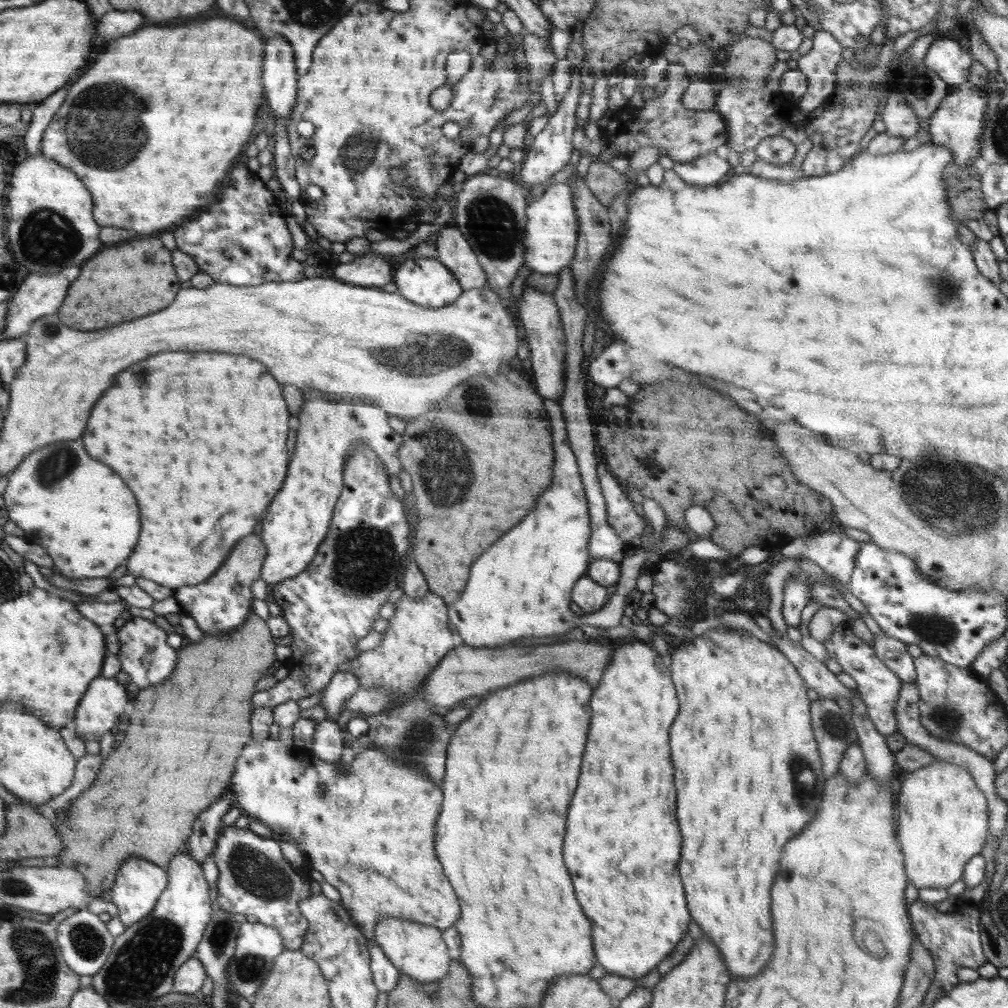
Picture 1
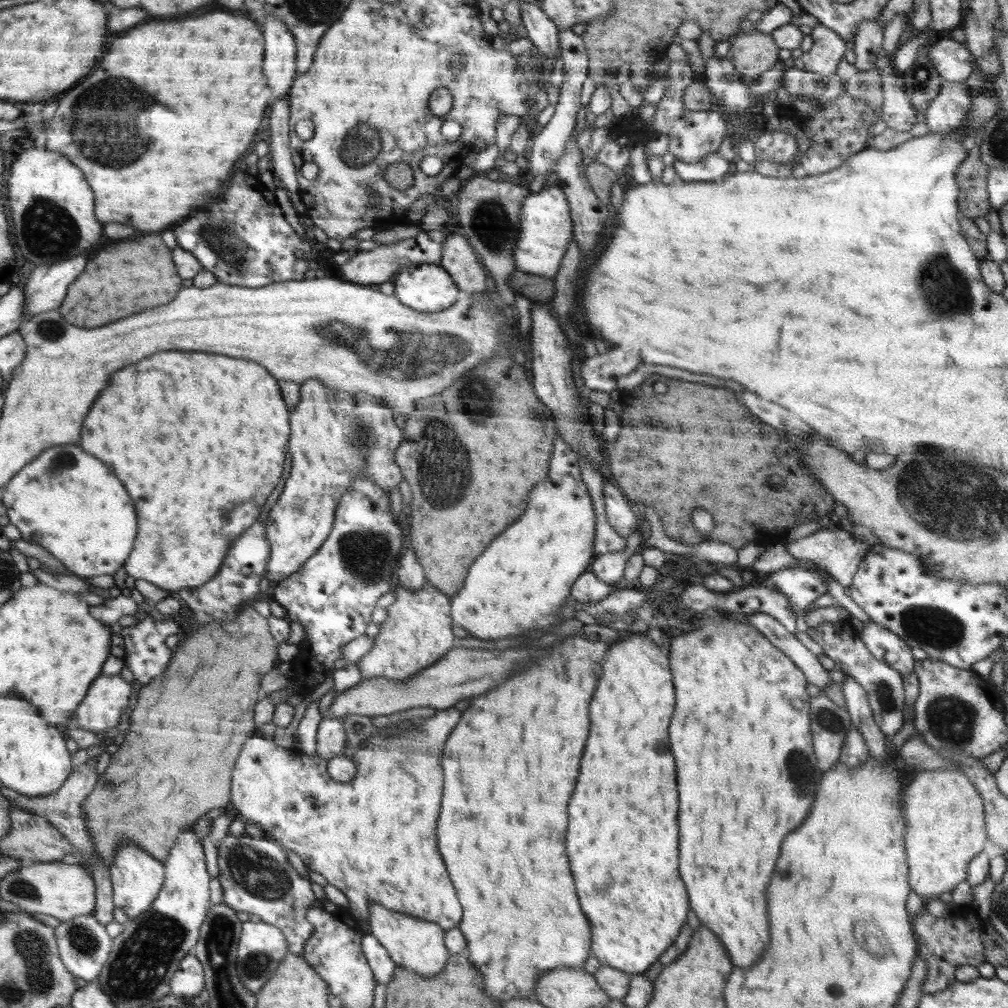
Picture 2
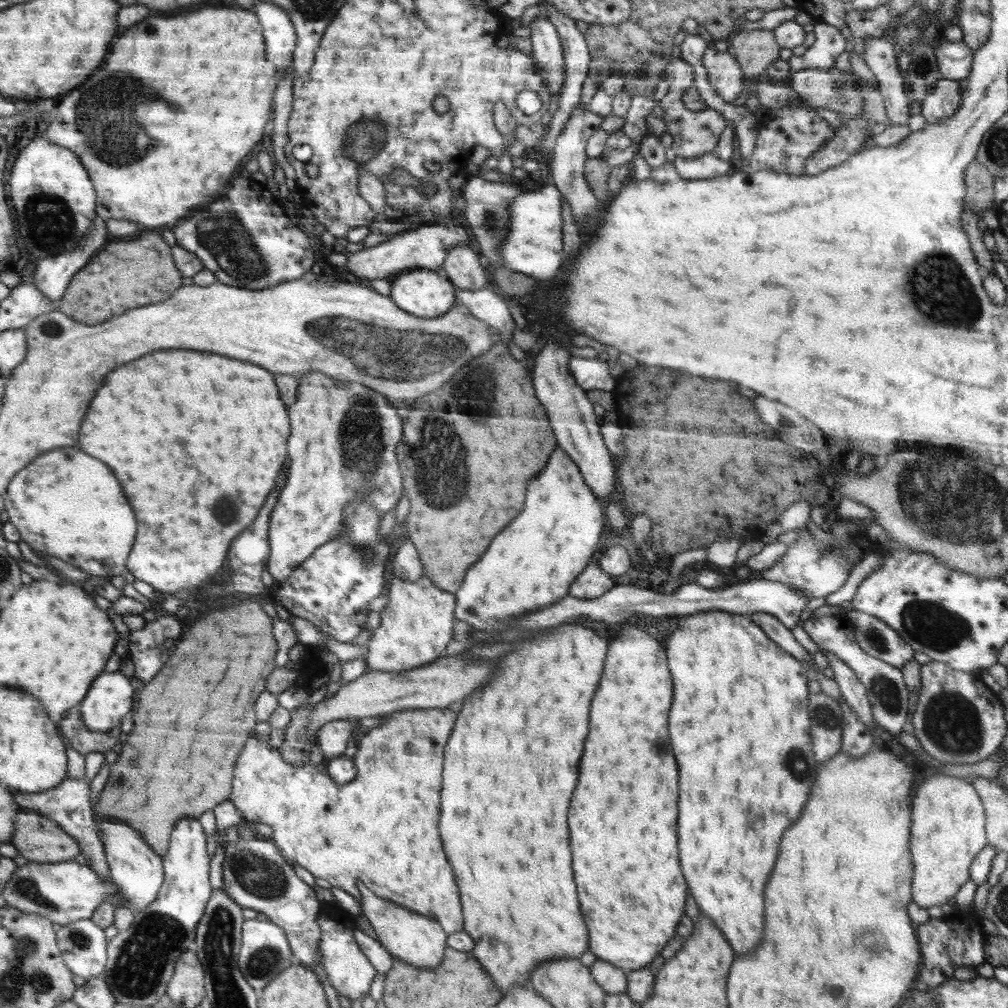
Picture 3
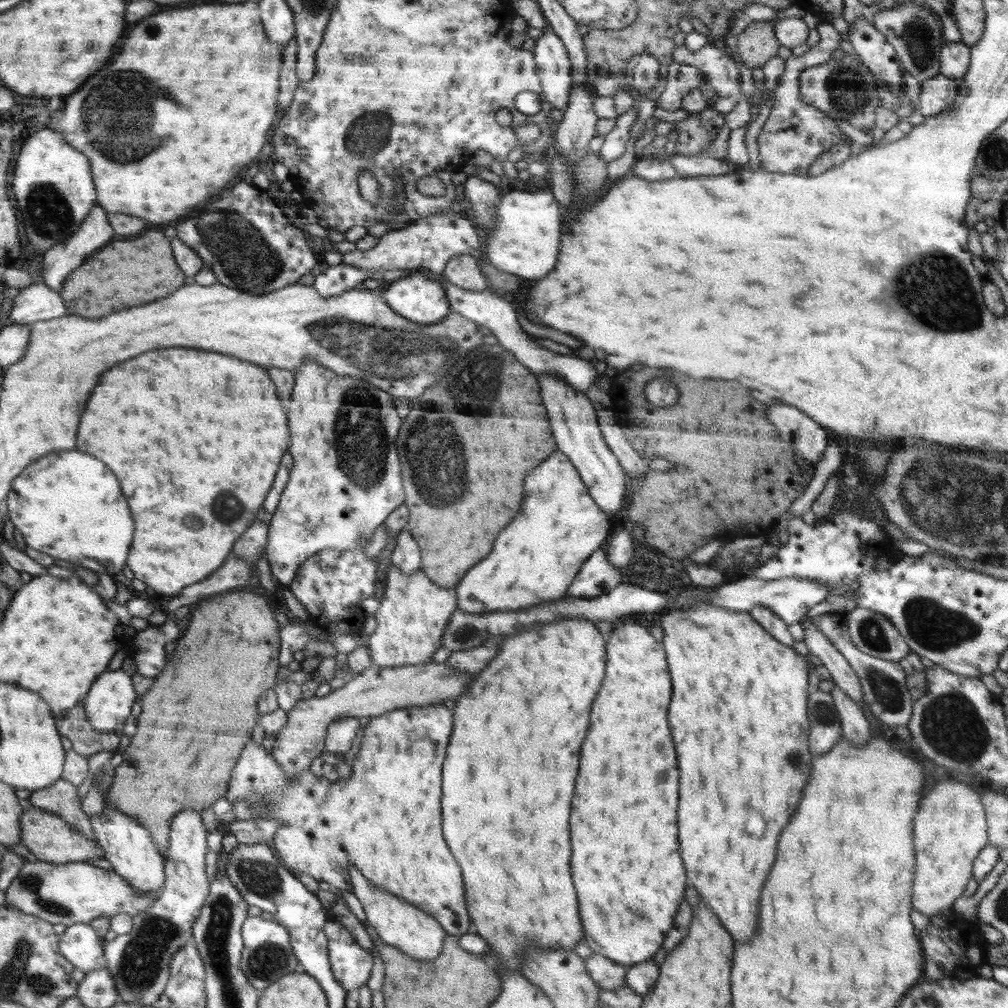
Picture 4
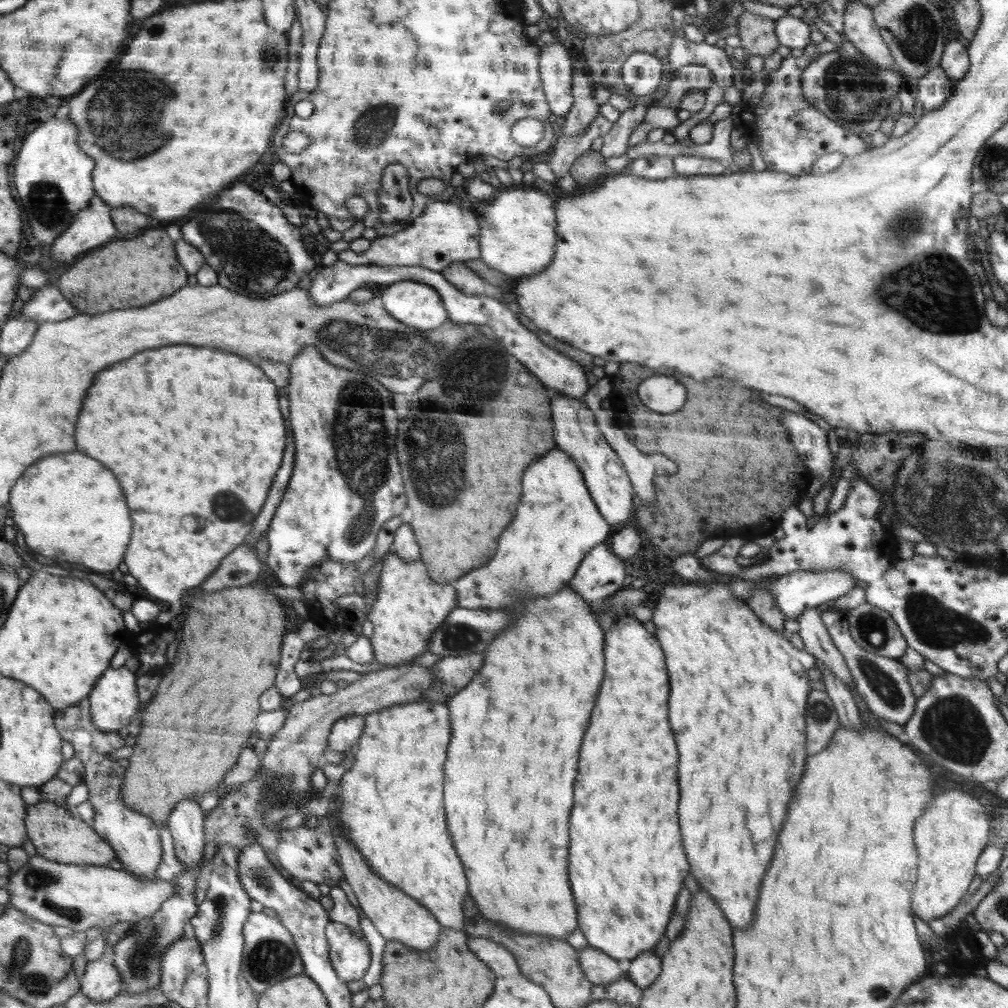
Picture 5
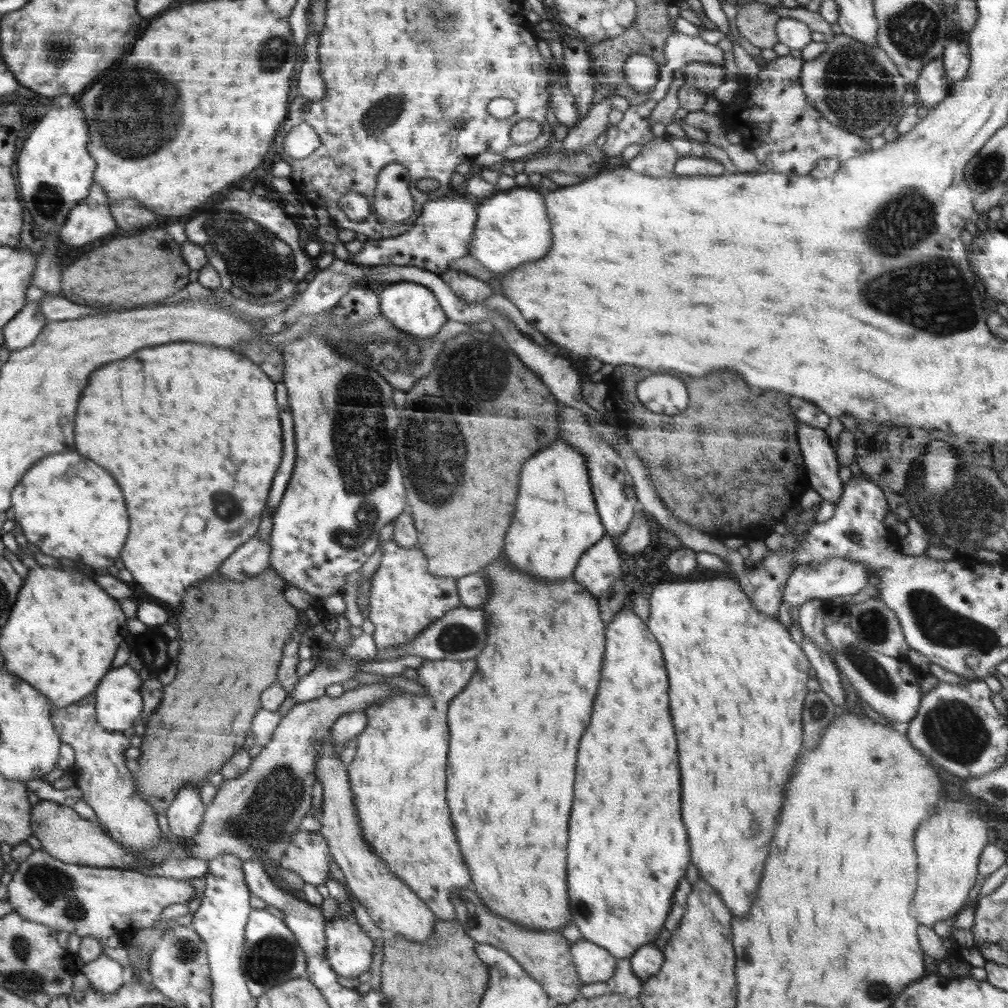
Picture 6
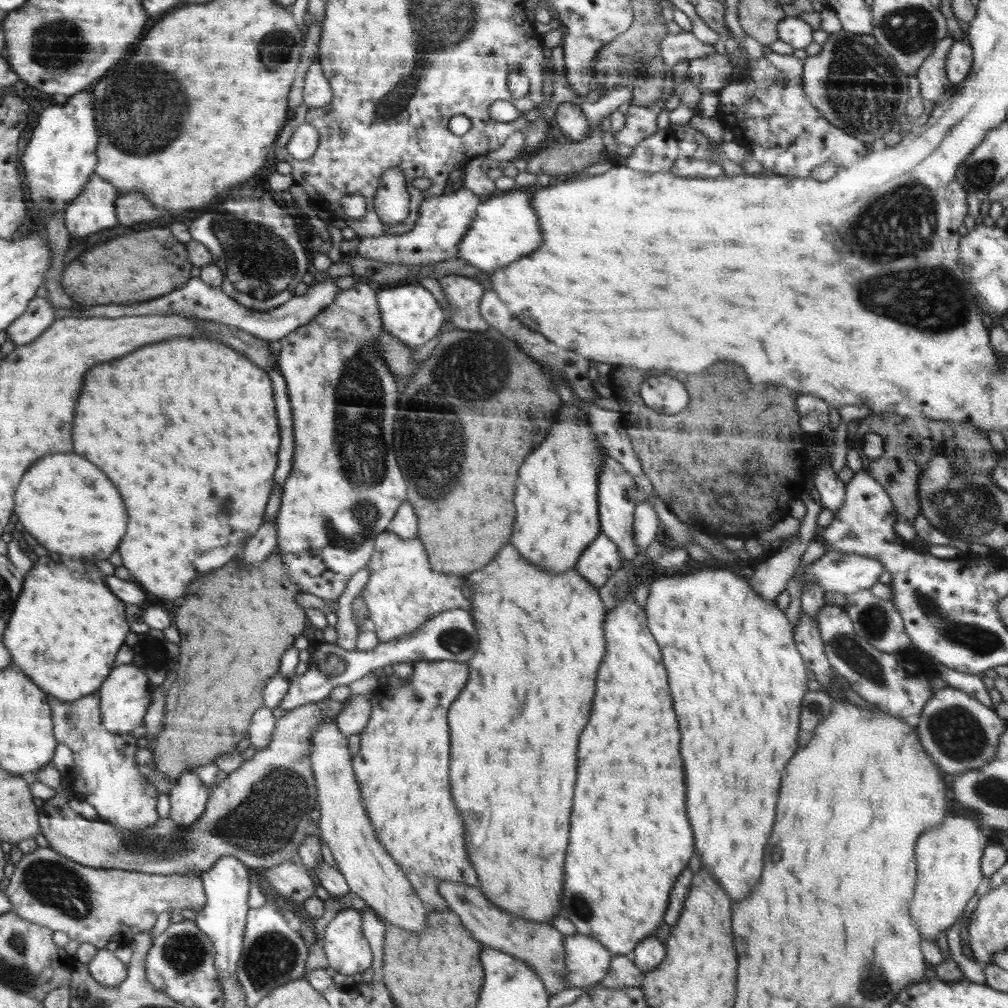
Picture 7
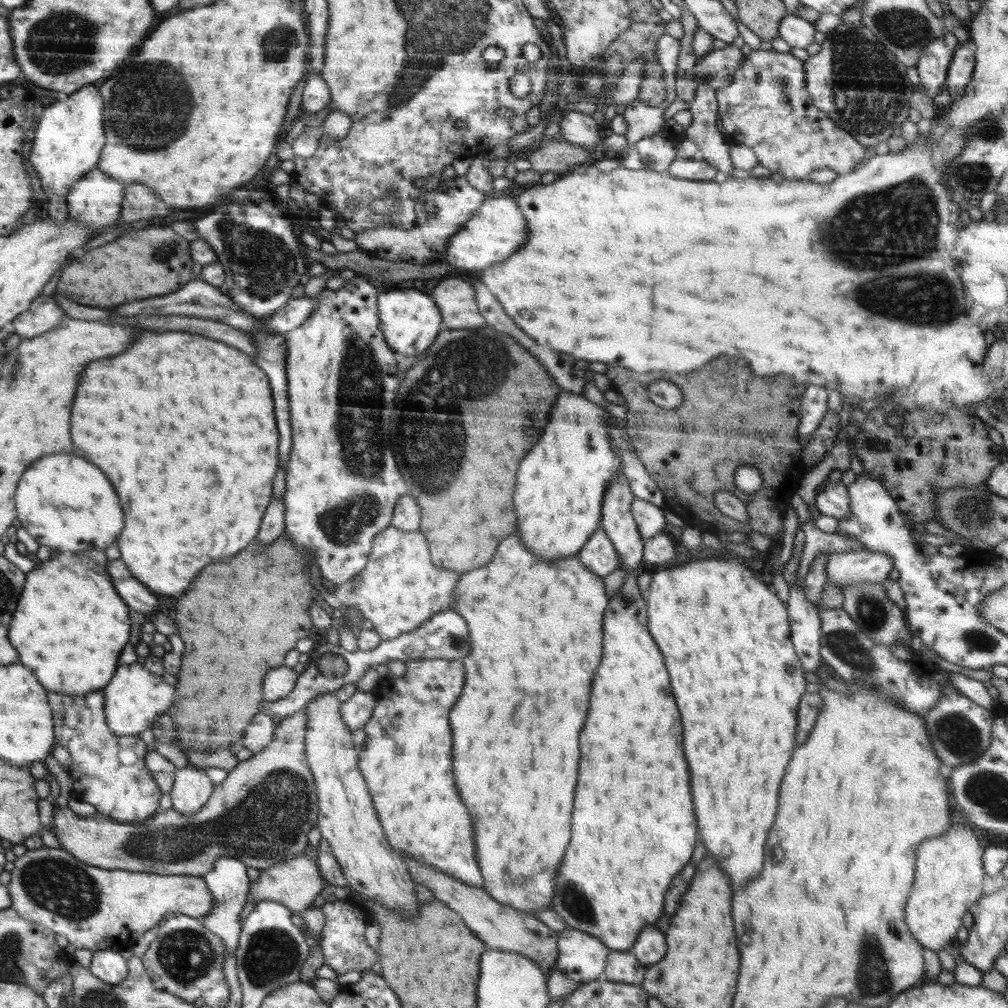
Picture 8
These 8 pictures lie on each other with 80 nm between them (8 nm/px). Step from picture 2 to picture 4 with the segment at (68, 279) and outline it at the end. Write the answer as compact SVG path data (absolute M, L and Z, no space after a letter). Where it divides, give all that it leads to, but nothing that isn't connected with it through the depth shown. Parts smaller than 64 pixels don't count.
M96 204L81 225L82 230L78 230L70 242L46 252L42 262L42 282L48 288L59 293L66 276L82 266L82 262L90 256L88 252L94 252L112 240L114 230L108 224L108 218L108 212Z

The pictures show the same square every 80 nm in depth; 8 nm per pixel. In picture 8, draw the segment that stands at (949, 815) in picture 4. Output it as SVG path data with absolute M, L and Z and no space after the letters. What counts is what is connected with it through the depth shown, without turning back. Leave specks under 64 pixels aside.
M963 820L951 825L944 834L923 840L918 847L914 884L906 901L906 924L923 947L938 952L946 946L950 947L952 939L957 938L956 933L962 926L964 914L969 912L975 902L983 896L982 881L986 875L983 869L984 849L974 830Z

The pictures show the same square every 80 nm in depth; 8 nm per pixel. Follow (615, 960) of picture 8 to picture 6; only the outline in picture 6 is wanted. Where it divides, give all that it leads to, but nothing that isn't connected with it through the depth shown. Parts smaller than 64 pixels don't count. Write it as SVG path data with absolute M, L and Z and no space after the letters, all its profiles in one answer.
M617 959L615 975L605 984L592 983L588 992L592 996L603 994L623 994L624 996L639 996L643 982L633 973L629 959Z

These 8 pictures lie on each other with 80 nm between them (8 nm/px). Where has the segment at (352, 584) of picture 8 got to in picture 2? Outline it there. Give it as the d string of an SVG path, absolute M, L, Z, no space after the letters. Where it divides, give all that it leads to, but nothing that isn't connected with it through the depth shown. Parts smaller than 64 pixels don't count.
M430 581L425 582L425 586L418 591L408 591L399 584L392 592L396 594L396 600L386 608L388 618L374 637L371 651L356 663L363 680L374 677L405 680L414 677L440 661L454 642L448 595L438 591Z

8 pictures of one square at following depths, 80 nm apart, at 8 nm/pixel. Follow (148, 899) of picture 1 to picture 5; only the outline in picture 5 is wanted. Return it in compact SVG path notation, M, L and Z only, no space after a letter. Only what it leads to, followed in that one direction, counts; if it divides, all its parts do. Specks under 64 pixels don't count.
M86 698L69 706L58 713L56 718L57 730L61 731L75 750L75 757L85 764L83 783L89 790L88 801L94 806L95 816L91 826L102 838L106 839L116 851L115 866L138 878L146 880L156 879L156 869L161 861L163 848L159 837L159 827L142 812L132 811L122 797L126 770L116 762L116 758L109 758L107 754L129 744L118 731L102 731L93 722L91 703Z

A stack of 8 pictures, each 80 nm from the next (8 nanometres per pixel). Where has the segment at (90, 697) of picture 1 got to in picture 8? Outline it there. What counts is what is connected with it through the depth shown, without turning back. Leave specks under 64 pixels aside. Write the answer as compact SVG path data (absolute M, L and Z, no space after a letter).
M141 662L120 666L114 674L114 682L101 690L105 694L105 720L110 730L118 736L139 735L144 730L152 730L154 718L168 712L174 700L174 688L142 668Z

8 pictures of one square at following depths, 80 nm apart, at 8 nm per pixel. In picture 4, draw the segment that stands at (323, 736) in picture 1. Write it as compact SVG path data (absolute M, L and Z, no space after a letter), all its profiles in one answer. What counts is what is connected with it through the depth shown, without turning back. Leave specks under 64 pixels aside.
M348 717L341 721L333 722L329 726L329 732L326 733L325 749L323 751L328 752L334 759L348 752L352 746L352 739L356 736L362 720L361 718Z

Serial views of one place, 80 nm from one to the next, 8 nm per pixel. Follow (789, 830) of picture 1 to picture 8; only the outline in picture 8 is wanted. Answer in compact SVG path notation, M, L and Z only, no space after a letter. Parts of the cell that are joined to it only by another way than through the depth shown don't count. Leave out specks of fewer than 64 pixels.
M706 558L703 560L692 560L680 566L662 566L662 568L652 574L652 584L650 584L650 594L648 594L648 628L656 644L660 646L660 652L664 654L664 664L670 672L670 682L672 682L672 692L680 710L682 726L684 726L684 754L690 766L690 788L692 788L692 804L694 804L694 814L698 822L698 836L702 839L702 844L707 853L713 858L716 866L723 870L729 878L731 888L736 891L754 878L758 878L764 862L764 844L768 836L774 816L778 812L778 788L780 780L786 774L786 766L792 758L794 752L794 736L796 736L796 722L798 722L798 704L801 696L806 693L805 670L796 656L793 642L790 640L789 618L786 604L776 595L776 592L769 588L766 581L754 575L754 569L744 566L741 562L730 561L724 558Z

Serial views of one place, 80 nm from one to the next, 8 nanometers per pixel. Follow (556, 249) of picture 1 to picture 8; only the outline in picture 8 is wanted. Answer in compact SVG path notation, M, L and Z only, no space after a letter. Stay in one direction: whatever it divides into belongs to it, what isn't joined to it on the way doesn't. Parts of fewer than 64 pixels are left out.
M503 193L491 199L486 198L469 222L449 240L446 262L463 272L489 268L510 258L510 254L518 252L526 244L526 230L527 220L514 195Z

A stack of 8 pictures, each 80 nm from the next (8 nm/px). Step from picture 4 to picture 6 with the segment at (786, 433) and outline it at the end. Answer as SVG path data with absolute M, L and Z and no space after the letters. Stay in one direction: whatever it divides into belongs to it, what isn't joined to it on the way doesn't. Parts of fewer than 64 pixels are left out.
M797 422L797 441L809 472L811 488L821 494L823 500L837 503L842 496L842 480L838 475L840 462L835 449L829 443L823 429Z

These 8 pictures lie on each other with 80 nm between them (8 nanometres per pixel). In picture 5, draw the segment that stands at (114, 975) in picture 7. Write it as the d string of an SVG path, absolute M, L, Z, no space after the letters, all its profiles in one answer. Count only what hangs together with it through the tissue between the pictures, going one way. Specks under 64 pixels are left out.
M101 957L90 961L82 978L82 994L94 1002L109 1001L125 990L125 981L116 963Z

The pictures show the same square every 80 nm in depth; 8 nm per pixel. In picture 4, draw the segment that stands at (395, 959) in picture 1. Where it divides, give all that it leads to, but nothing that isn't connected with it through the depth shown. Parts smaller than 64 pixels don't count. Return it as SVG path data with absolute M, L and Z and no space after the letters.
M349 866L349 870L353 893L361 902L367 921L382 938L382 942L397 946L404 954L409 955L410 959L435 960L448 936L448 932L441 923L433 915L426 914L425 911L406 902L405 899L382 890L381 887L370 882L357 868Z

